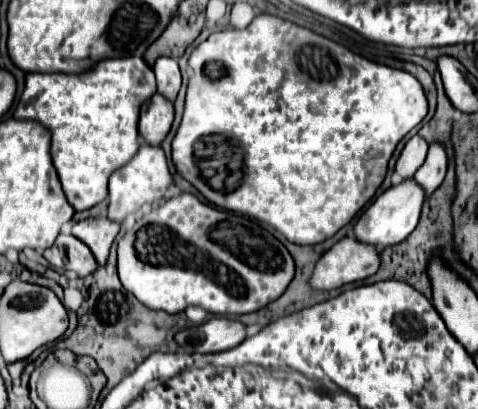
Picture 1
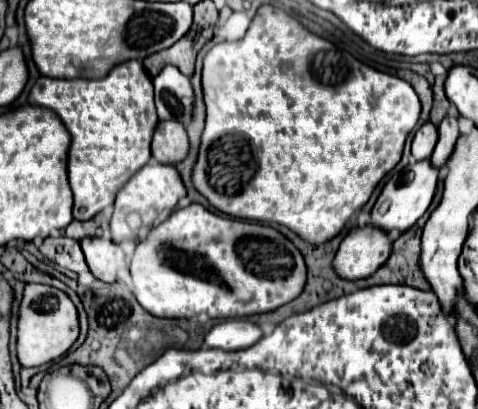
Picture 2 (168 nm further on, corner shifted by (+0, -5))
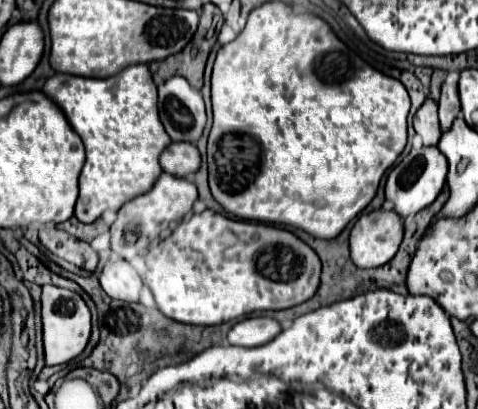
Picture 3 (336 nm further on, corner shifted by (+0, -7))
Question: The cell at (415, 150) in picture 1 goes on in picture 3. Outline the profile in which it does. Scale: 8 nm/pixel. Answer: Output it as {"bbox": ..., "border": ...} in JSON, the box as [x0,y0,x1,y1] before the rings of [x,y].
{"bbox":[413,99,441,147],"border":[[[427,99],[421,109],[413,117],[413,127],[423,139],[425,147],[435,147],[441,139],[441,129],[439,129],[439,119],[437,119],[437,103]]]}

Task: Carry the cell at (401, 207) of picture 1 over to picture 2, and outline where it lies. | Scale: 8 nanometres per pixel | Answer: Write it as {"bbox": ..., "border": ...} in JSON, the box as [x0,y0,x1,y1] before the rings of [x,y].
{"bbox":[371,159,439,233],"border":[[[429,159],[409,163],[403,171],[393,173],[391,179],[385,183],[385,187],[371,211],[371,217],[373,217],[371,225],[381,227],[383,231],[389,231],[389,233],[395,229],[403,233],[405,229],[415,225],[417,219],[423,217],[423,213],[429,209],[431,199],[435,195],[437,181],[439,181],[439,169],[435,169]]]}

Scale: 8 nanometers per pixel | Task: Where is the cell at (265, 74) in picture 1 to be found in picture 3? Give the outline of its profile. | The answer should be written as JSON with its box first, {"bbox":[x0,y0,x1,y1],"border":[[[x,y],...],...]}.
{"bbox":[207,1,409,239],"border":[[[269,1],[249,13],[245,29],[239,37],[223,45],[217,51],[213,73],[211,73],[211,103],[213,103],[213,127],[207,143],[207,167],[209,167],[209,189],[215,201],[231,215],[247,221],[259,223],[283,223],[311,233],[313,237],[333,239],[345,225],[361,213],[377,193],[383,173],[397,161],[407,143],[407,115],[409,115],[409,95],[401,81],[387,77],[369,65],[353,63],[353,53],[345,43],[341,43],[325,21],[309,13],[295,13],[289,5],[281,1]]]}

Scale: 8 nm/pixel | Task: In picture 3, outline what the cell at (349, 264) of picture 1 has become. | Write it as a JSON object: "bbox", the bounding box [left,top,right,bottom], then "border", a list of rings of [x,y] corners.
{"bbox":[349,209,403,269],"border":[[[377,209],[361,215],[349,235],[353,265],[375,269],[389,263],[403,239],[401,227],[401,217],[393,209]]]}

